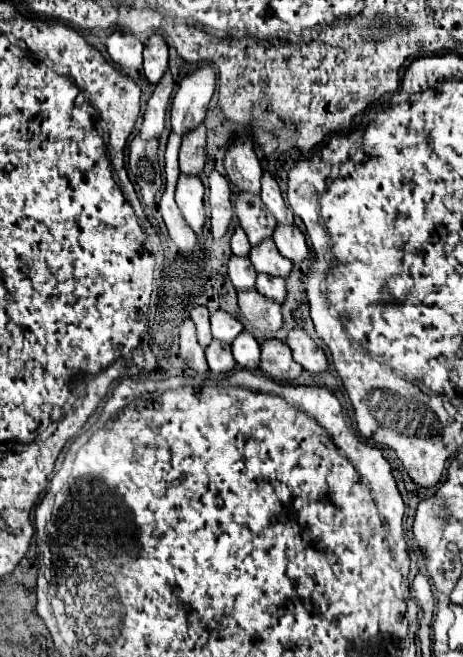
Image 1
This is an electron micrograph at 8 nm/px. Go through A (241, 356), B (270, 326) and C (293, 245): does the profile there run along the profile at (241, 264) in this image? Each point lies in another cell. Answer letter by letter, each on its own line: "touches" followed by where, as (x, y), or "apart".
A: apart
B: touches (245, 289)
C: apart

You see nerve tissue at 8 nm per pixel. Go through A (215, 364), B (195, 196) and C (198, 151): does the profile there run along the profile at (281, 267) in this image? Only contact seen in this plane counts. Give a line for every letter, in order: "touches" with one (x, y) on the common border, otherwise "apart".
A: apart
B: apart
C: apart

